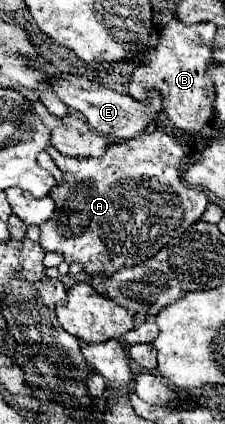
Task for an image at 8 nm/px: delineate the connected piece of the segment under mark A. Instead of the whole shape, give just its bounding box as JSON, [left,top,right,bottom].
[39,131,209,277]

